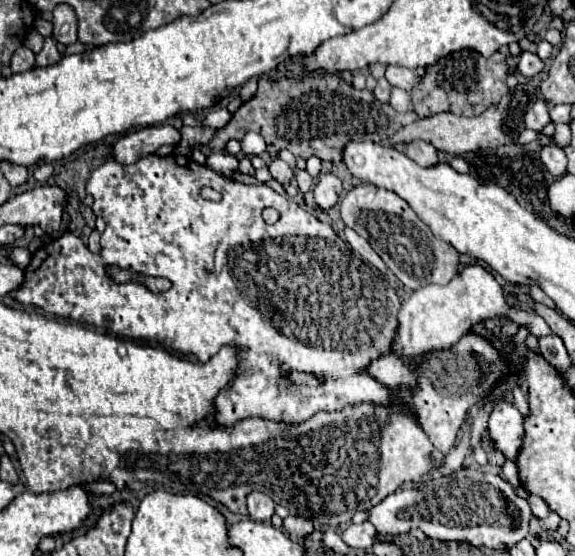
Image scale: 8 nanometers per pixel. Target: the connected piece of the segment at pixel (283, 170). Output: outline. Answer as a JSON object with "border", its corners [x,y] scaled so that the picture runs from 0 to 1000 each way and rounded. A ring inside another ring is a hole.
{"border":[[[477,286],[477,290],[466,297],[466,304],[470,304],[473,318],[477,318],[483,329],[490,329],[494,336],[497,336],[497,333],[508,326],[508,318],[511,318],[508,300],[504,300],[501,293],[494,293],[490,286]]]}

